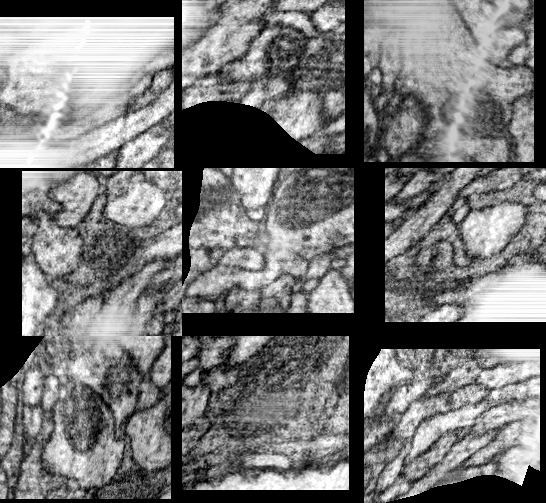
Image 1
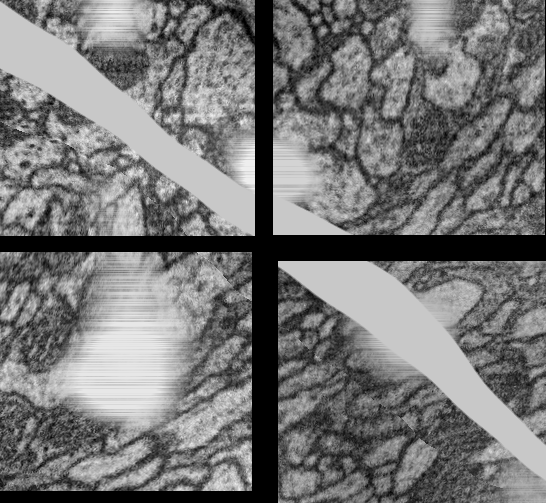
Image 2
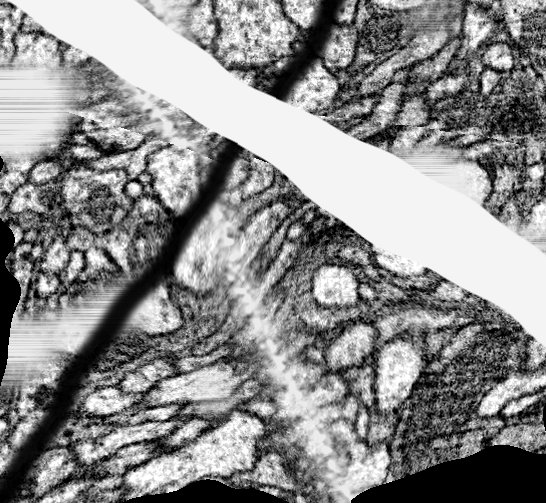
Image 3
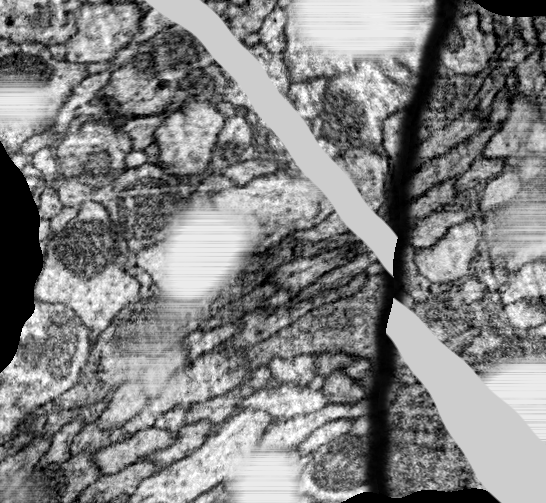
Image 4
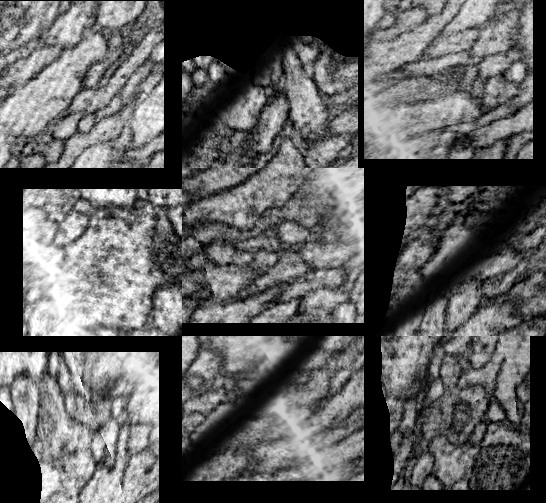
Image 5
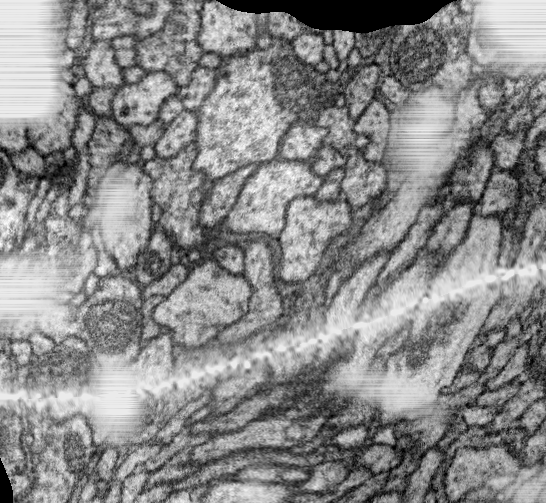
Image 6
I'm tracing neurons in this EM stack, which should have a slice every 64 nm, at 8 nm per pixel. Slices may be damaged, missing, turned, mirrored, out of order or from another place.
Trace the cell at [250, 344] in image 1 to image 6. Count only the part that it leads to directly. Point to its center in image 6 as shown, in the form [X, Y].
[419, 482]

